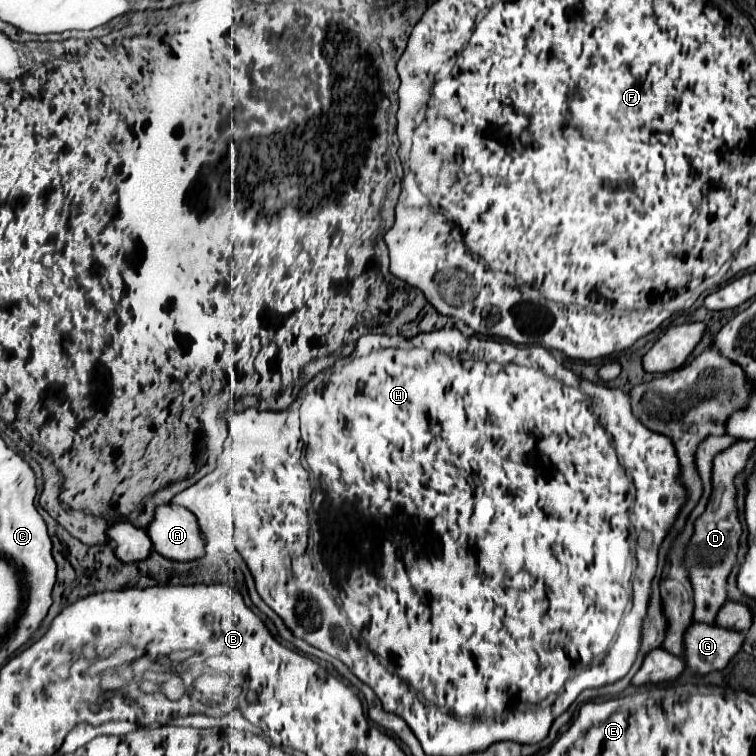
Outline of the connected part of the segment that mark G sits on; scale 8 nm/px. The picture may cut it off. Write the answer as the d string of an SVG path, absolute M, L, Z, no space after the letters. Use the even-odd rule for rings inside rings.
M693 624L685 634L685 662L693 674L709 674L723 670L733 656L739 654L745 636L715 624Z

